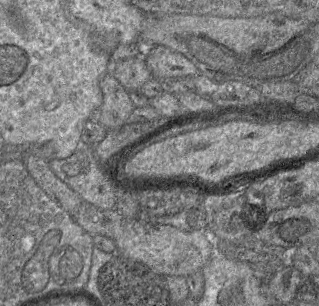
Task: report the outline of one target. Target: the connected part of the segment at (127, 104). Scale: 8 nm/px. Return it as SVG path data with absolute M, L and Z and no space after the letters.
M111 73L100 80L103 95L102 105L95 110L92 118L106 129L123 126L135 108L128 91Z

